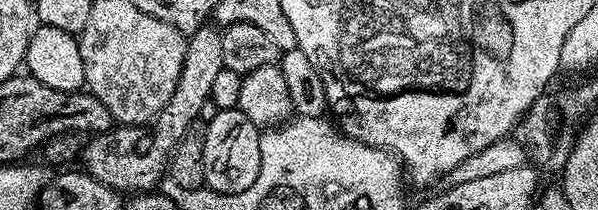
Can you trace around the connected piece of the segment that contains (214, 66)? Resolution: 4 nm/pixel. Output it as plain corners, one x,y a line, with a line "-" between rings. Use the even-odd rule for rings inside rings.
206,22
188,37
182,73
171,100
155,119
157,130
144,125
120,125
94,135
81,152
84,171
116,192
135,194
152,191
164,177
176,145
184,138
190,124
199,119
203,102
209,99
213,81
219,70
224,68
221,32
212,23

